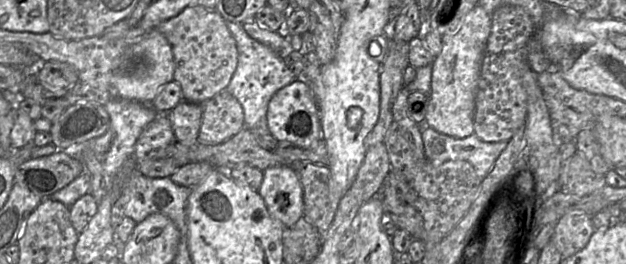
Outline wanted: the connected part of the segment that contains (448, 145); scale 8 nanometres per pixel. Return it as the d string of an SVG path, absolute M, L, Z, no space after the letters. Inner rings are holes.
M431 127L421 131L425 156L433 165L448 160L465 160L472 164L482 180L493 168L508 141L485 142L475 133L465 138L455 138Z

